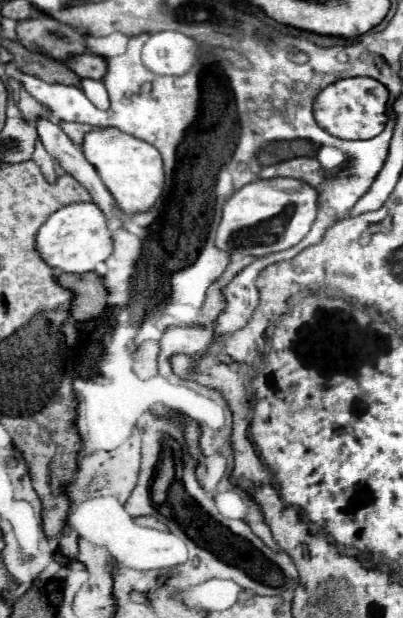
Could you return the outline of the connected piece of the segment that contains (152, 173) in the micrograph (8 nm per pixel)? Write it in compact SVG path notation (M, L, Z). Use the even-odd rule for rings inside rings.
M96 128L84 138L84 156L98 170L102 182L126 214L148 212L164 192L164 164L160 152L130 134L120 132L118 128Z

